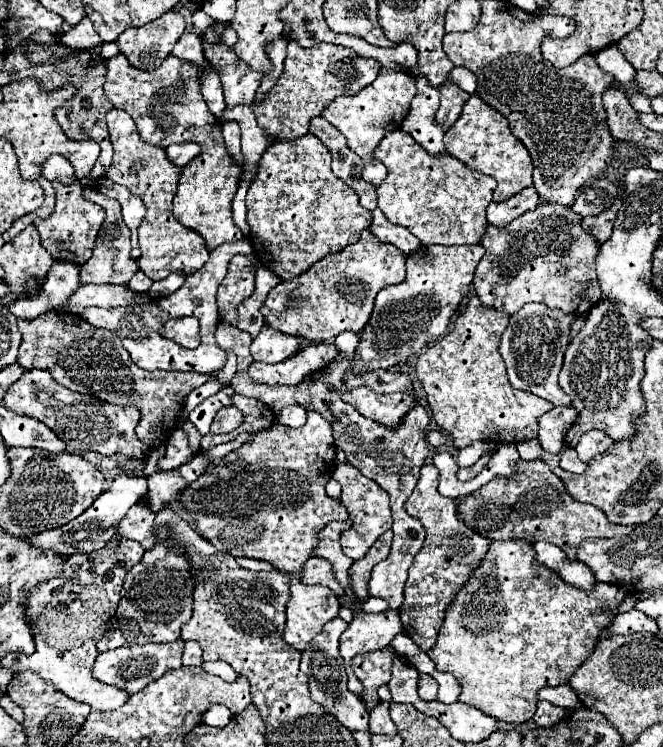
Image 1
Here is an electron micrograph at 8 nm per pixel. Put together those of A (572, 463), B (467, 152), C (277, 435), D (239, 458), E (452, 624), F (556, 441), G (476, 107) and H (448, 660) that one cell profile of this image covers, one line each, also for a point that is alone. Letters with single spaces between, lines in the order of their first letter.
A
B G
C D
E H
F

